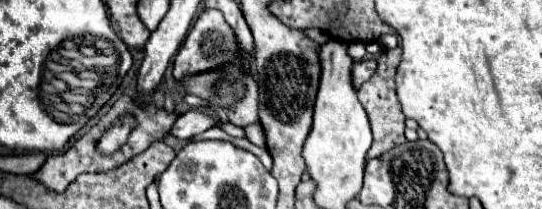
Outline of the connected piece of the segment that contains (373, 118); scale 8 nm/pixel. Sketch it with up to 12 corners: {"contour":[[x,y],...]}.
{"contour":[[401,48],[383,50],[357,92],[369,116],[369,158],[405,142],[395,94]]}

